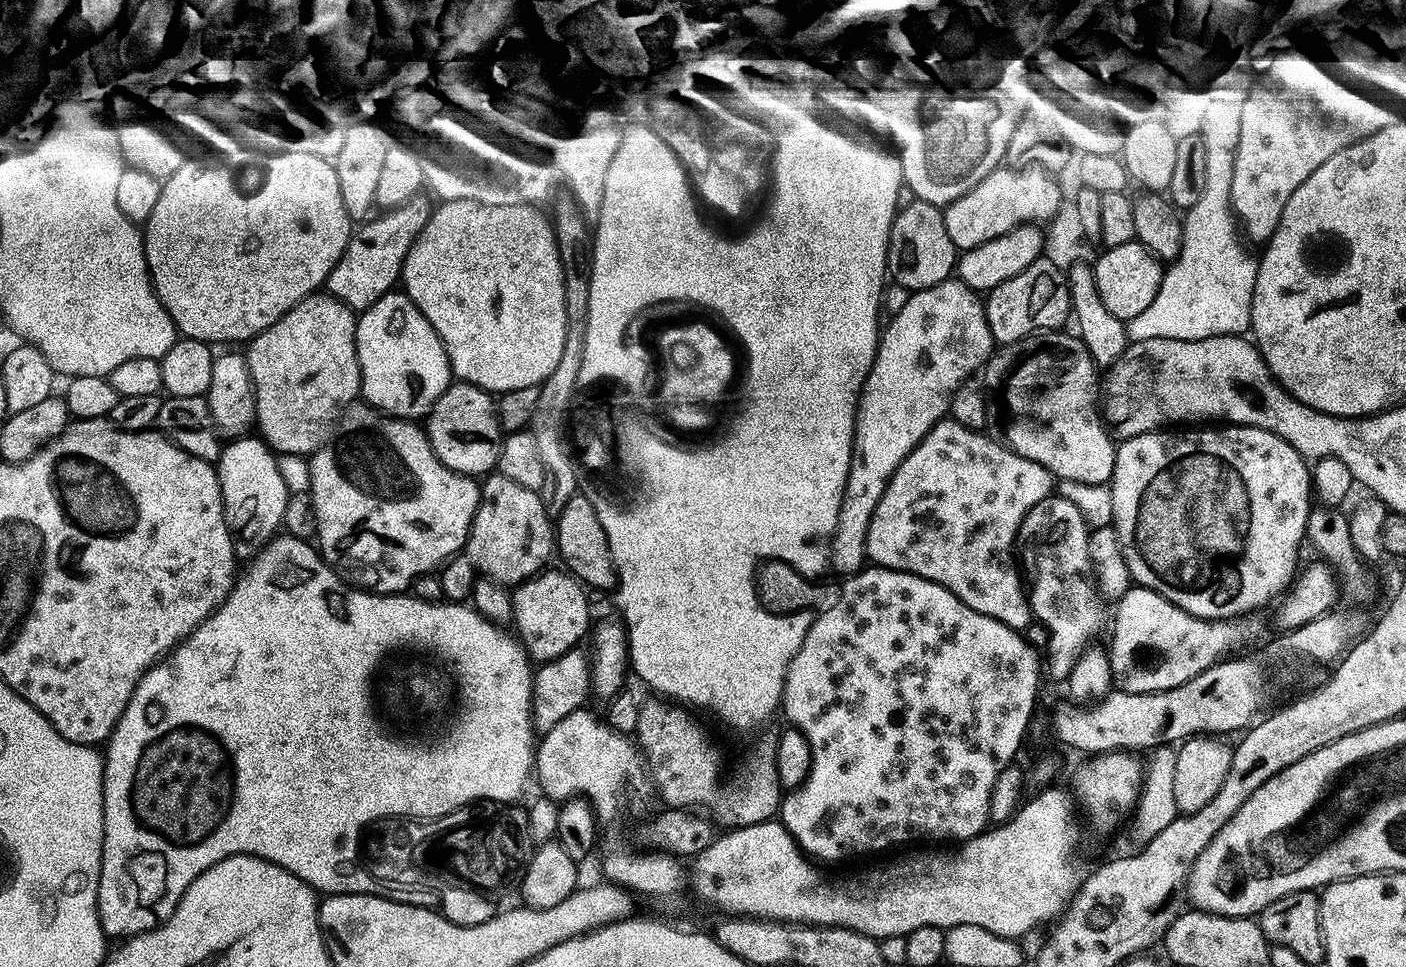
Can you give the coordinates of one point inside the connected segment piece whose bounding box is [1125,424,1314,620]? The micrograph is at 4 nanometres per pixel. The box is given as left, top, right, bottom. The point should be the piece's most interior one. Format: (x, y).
(1280, 479)

